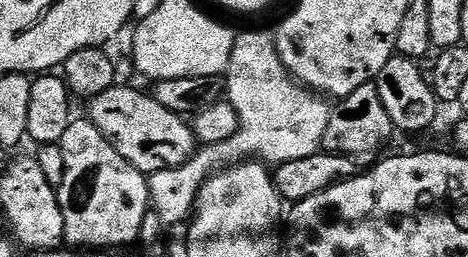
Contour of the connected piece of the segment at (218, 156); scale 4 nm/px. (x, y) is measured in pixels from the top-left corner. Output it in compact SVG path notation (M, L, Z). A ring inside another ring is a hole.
M240 33L234 37L229 67L223 75L223 94L241 121L236 136L219 144L202 145L183 164L148 175L151 209L159 214L166 228L190 221L203 184L219 170L240 166L252 158L280 164L315 156L323 150L330 103L290 74L279 56L277 43L270 44L269 38L261 34L244 37Z

